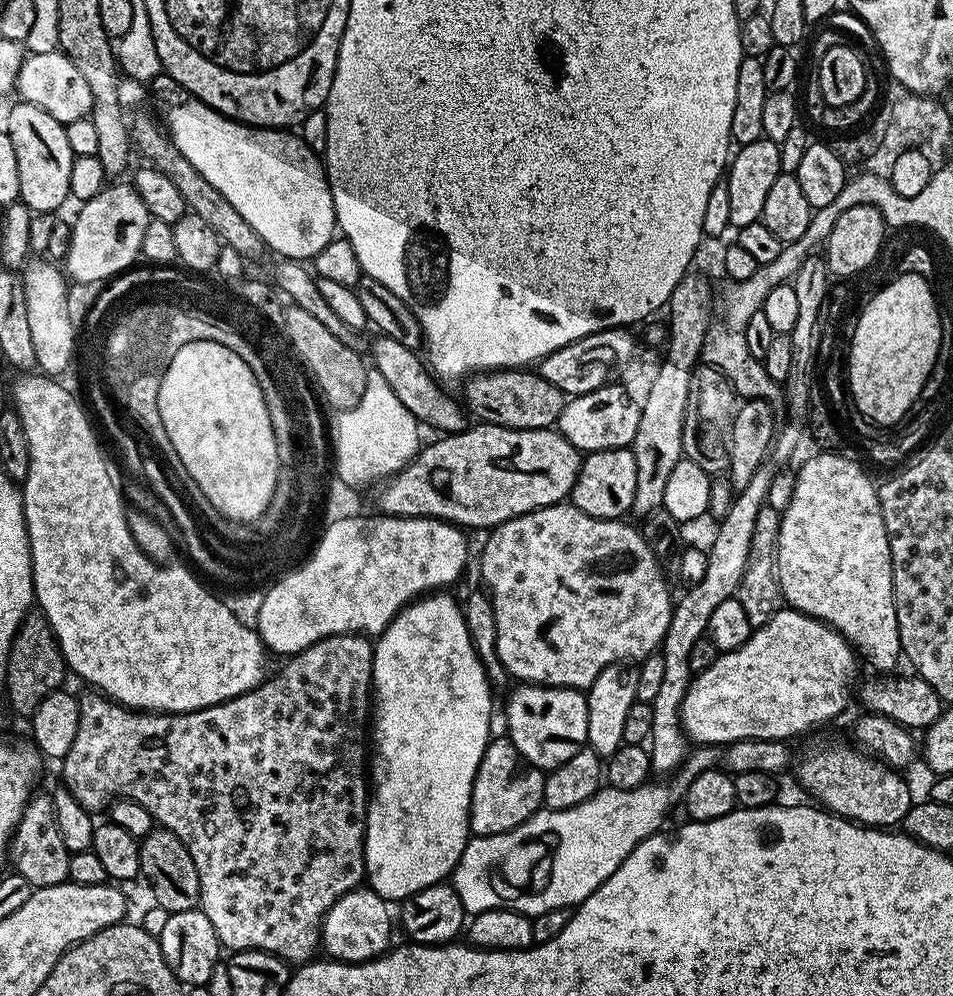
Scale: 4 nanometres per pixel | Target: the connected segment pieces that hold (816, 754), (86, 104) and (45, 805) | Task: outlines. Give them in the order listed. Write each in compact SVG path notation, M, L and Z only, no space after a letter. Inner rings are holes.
M844 742L826 744L804 757L800 762L798 760L796 776L801 786L818 800L816 802L821 807L853 823L860 823L865 827L897 827L914 803L909 784L901 780L899 771L888 767L883 761L864 753L851 743L849 744Z
M59 50L25 55L18 70L14 92L15 95L20 95L17 97L23 103L46 110L50 118L58 118L58 122L62 125L85 119L92 111L92 91L86 78L82 78L78 66L74 66L72 59Z
M33 795L24 808L18 826L12 832L10 841L10 864L13 864L15 875L26 878L33 889L46 886L58 886L68 880L70 853L62 834L58 830L56 808L52 805L52 796Z

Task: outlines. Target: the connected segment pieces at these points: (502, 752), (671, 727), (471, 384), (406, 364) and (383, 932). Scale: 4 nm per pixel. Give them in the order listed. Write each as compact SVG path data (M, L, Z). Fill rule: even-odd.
M507 738L489 739L472 783L468 827L475 835L493 836L516 828L541 811L545 773L536 768Z
M766 462L758 470L758 474L750 478L746 490L733 495L728 513L719 521L718 536L707 550L706 575L702 582L691 585L681 600L679 597L675 601L670 626L666 630L662 651L659 653L662 658L662 683L658 685L658 694L654 694L651 703L654 710L654 726L650 737L653 773L671 774L689 755L690 741L680 724L680 707L694 675L690 670L690 649L694 642L705 639L710 614L714 614L719 604L733 599L736 595L736 588L742 582L742 570L746 570L750 538L754 536L754 521L758 518L758 510L762 510L768 499L773 475L774 468L771 468L771 463Z
M498 368L487 372L477 372L469 375L463 381L462 387L464 387L463 403L471 415L472 412L476 415L477 421L494 426L506 426L514 430L538 430L553 427L559 421L566 403L564 392L558 390L554 382L546 382L546 378L542 378L539 371L524 368Z
M377 335L375 339L376 341L372 344L371 363L383 378L386 378L387 385L394 390L402 406L406 406L406 409L416 416L421 425L429 424L430 427L437 428L437 433L461 432L466 426L466 420L464 420L466 412L461 401L457 397L456 401L454 397L447 396L439 388L441 385L422 359L421 353L415 348L402 346L402 342L394 342L394 338L389 336Z
M361 886L342 894L334 906L324 915L323 922L320 923L320 942L323 951L328 951L327 955L334 960L343 960L346 964L361 964L367 960L374 960L378 956L389 951L390 943L388 939L392 936L392 916L388 913L389 901L384 900L376 892L367 886Z

